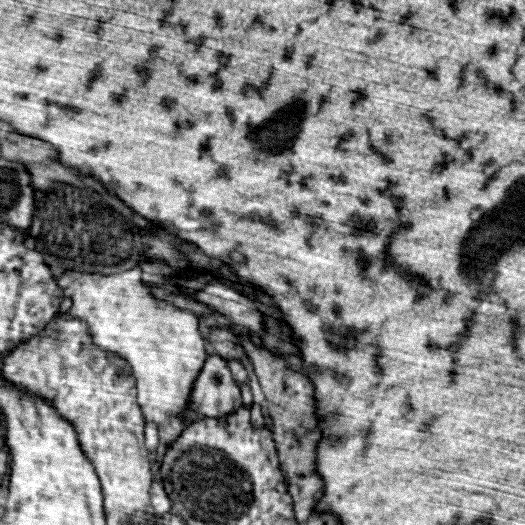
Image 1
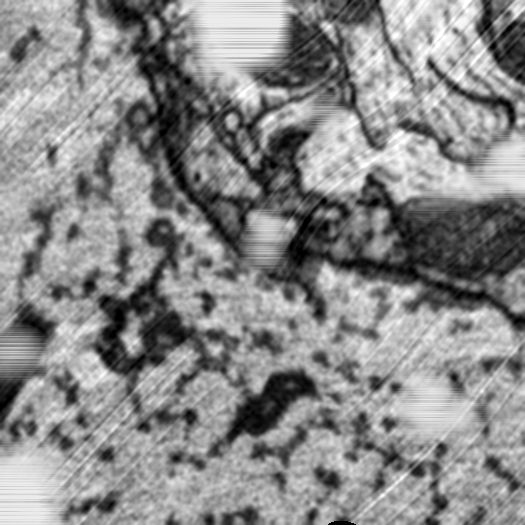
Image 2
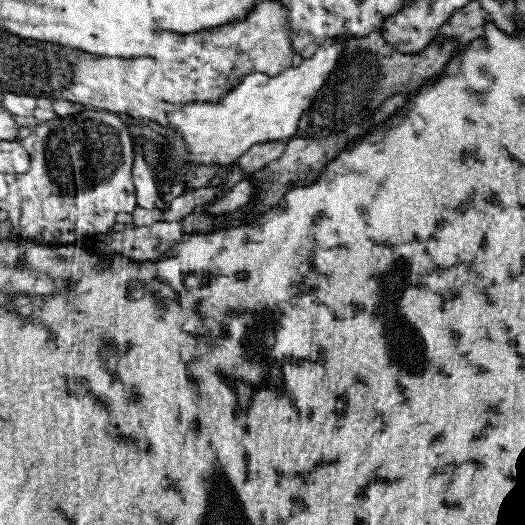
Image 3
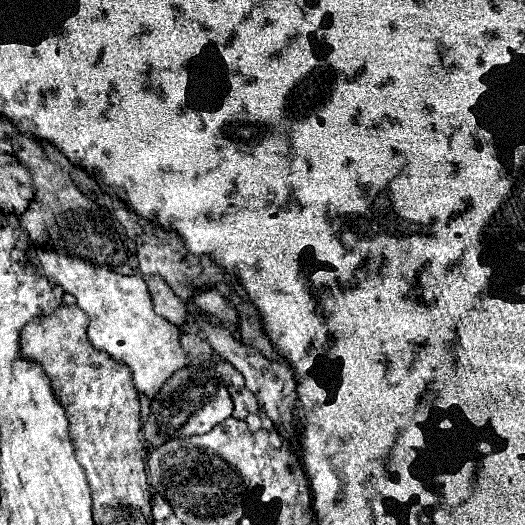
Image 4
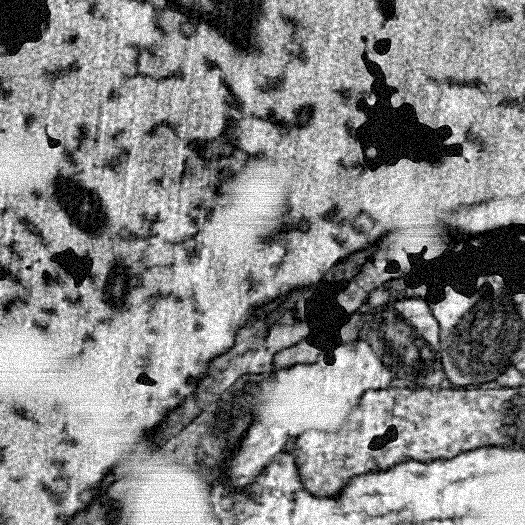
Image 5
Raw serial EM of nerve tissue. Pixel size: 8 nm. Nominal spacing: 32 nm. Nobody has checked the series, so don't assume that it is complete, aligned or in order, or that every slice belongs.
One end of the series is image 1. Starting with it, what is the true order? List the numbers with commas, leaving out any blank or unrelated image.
1, 2, 3, 4, 5

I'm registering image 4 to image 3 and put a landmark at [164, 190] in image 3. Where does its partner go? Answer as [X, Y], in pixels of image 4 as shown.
[206, 394]

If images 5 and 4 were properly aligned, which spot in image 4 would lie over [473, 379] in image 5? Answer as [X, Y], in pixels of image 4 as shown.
[155, 473]

